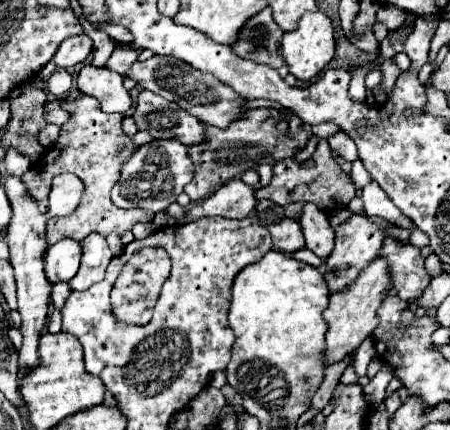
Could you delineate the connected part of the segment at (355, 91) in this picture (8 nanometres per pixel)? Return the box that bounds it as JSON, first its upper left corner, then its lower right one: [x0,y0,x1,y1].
[349,63,369,101]

